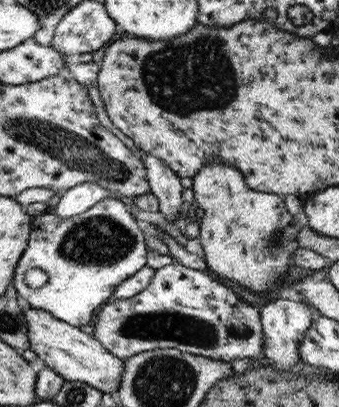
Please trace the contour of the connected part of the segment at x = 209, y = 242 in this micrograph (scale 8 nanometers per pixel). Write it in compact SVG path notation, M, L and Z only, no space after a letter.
M209 158L204 165L205 167L201 168L201 171L192 179L192 190L195 194L194 208L201 212L199 241L205 251L204 258L208 270L238 283L249 291L261 293L261 295L269 293L275 287L275 283L279 285L279 279L283 281L283 277L289 275L287 269L294 265L292 257L299 249L297 244L297 235L301 231L299 221L289 214L281 196L253 191L240 170L229 167L229 164L217 158Z

